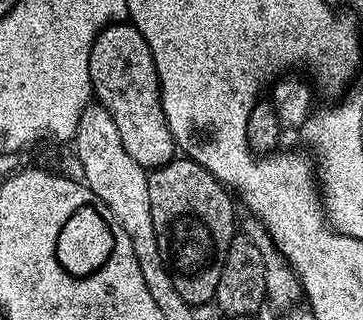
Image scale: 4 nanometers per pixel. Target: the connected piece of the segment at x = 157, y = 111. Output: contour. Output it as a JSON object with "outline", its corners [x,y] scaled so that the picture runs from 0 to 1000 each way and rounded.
{"outline":[[[355,66],[289,81],[264,113],[242,188],[256,303],[309,363],[342,466],[405,538],[463,513],[485,488],[479,428],[446,334],[446,266],[430,225],[408,125]]]}

